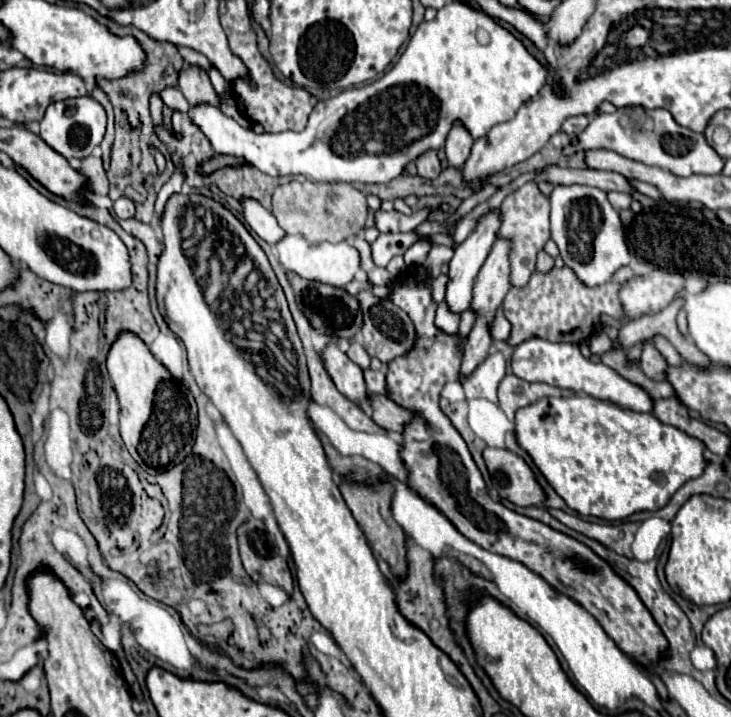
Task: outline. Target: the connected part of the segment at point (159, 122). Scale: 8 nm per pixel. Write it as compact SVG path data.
M152 96L152 104L150 104L150 112L152 112L152 120L154 120L154 126L158 128L164 128L164 120L162 120L162 100L158 96Z

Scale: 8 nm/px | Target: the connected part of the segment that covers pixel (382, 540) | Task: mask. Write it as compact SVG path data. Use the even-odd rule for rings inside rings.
M344 480L344 484L340 484L340 492L348 504L348 508L352 510L356 522L360 524L360 528L364 530L372 550L386 562L388 566L388 574L390 578L396 580L404 580L408 574L408 558L406 558L406 536L402 526L392 518L390 514L390 504L392 504L392 494L394 488L390 484L378 484L378 486L364 486L364 484L354 484Z

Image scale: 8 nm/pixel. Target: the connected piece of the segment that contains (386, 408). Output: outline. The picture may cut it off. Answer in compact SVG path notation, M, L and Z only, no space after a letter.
M370 396L372 408L374 408L374 420L378 426L386 430L396 430L404 432L404 426L414 420L414 412L398 406L394 400L388 396Z

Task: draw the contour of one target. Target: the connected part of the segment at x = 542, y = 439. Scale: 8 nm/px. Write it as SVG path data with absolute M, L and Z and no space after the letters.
M588 394L542 398L536 404L520 408L516 412L516 440L572 510L610 522L624 520L634 512L664 508L684 482L698 478L706 468L706 446L698 438L684 434L676 426L662 424L654 414L628 412Z

